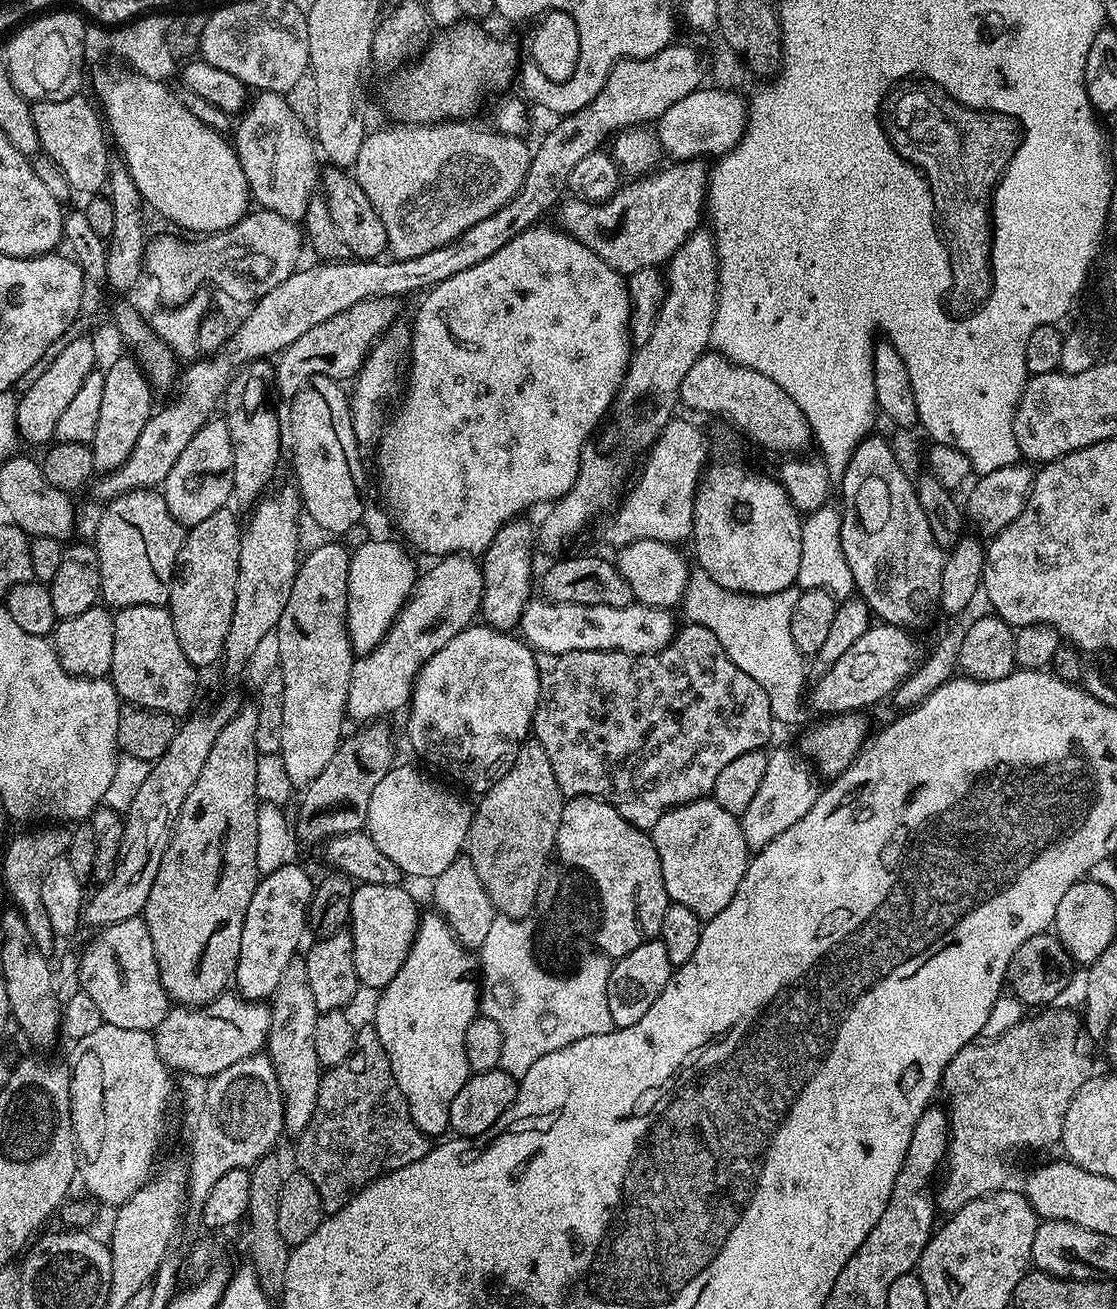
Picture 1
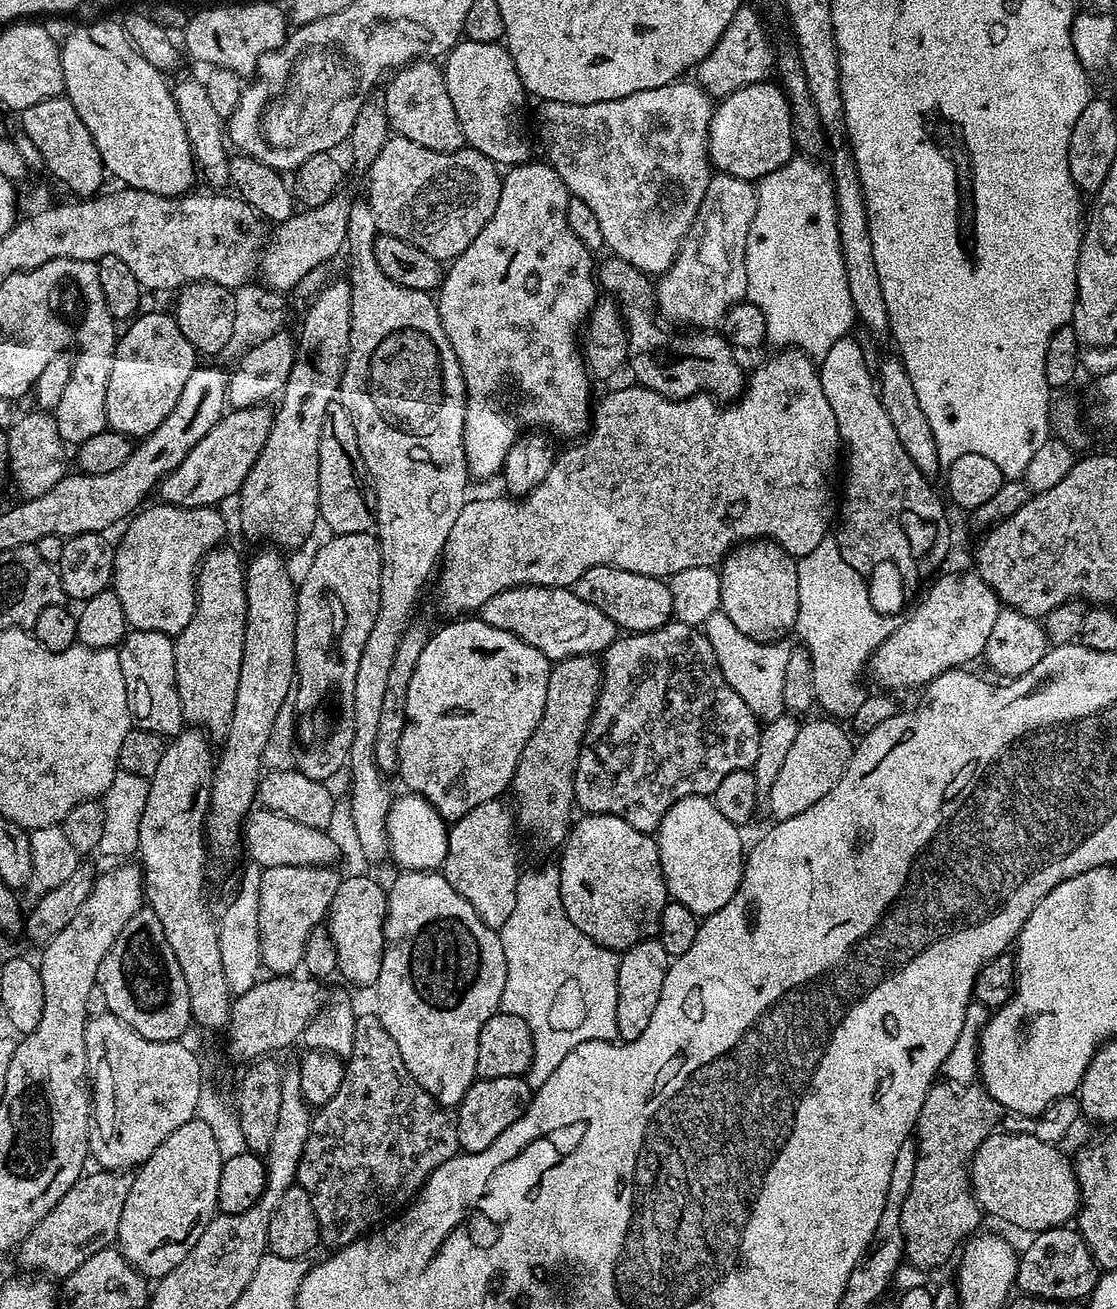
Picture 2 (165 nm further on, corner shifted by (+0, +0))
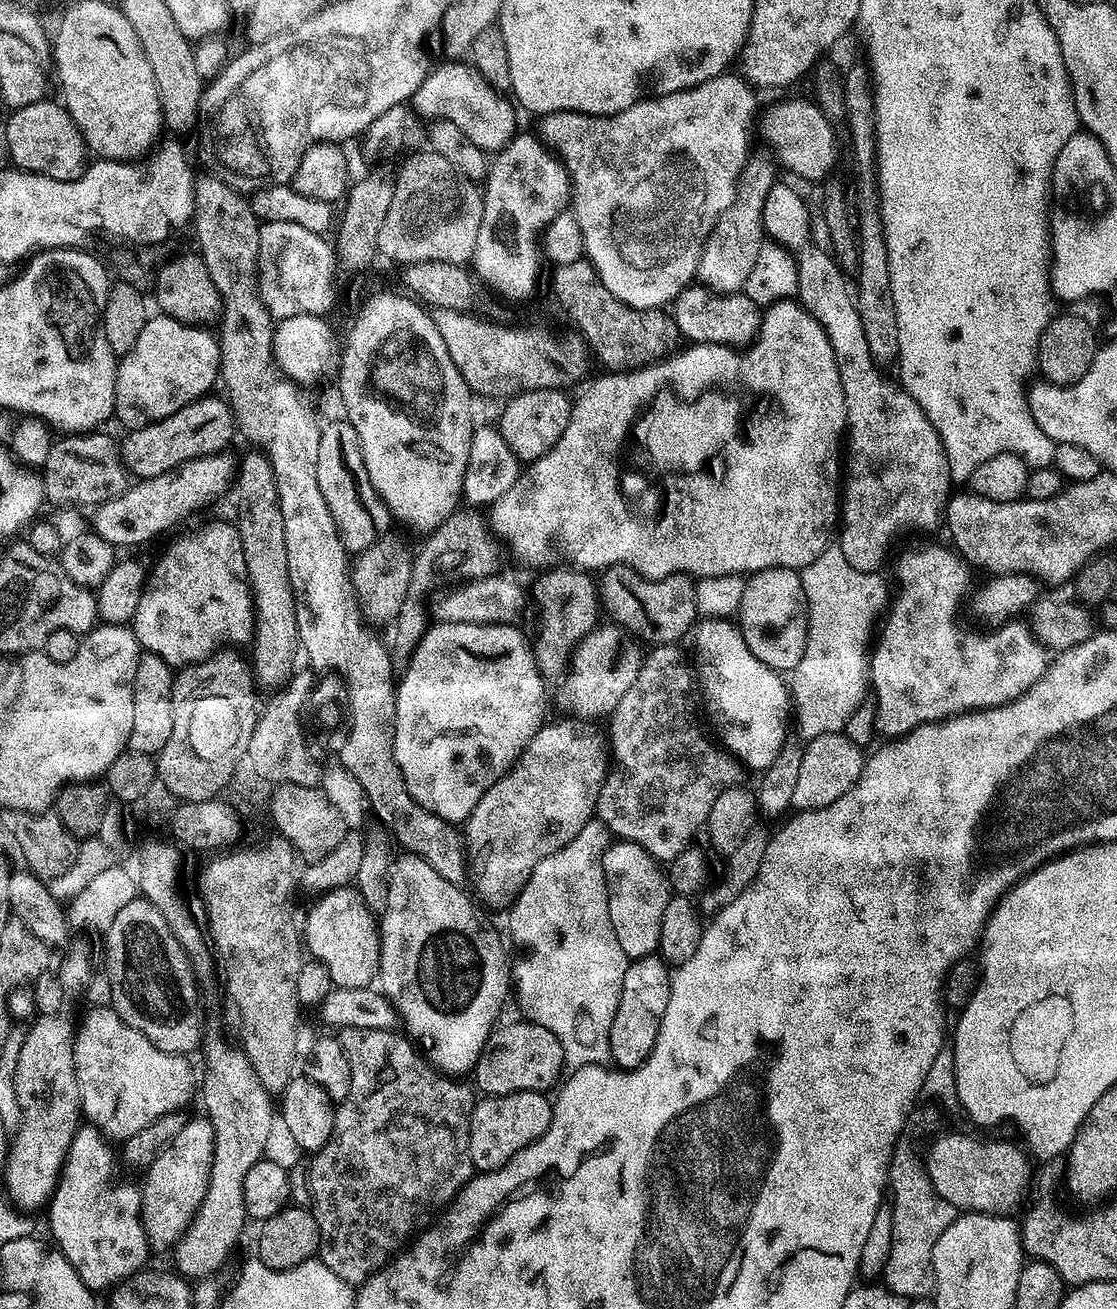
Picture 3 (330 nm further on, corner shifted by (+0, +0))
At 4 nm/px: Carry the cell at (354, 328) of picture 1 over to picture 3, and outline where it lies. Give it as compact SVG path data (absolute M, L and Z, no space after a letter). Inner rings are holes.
M228 454L204 457L149 480L137 479L121 496L116 496L104 504L95 505L91 531L106 538L117 549L132 548L144 544L163 532L168 532L179 520L196 512L211 496L218 496L230 488L236 475L238 464Z

